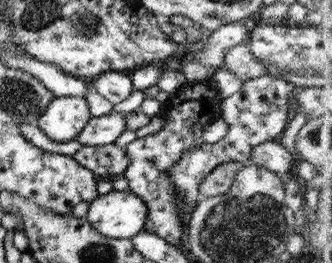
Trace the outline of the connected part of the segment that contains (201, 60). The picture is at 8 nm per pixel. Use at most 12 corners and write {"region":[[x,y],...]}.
{"region":[[231,22],[218,27],[188,63],[216,72],[228,49],[246,39],[246,25]]}

